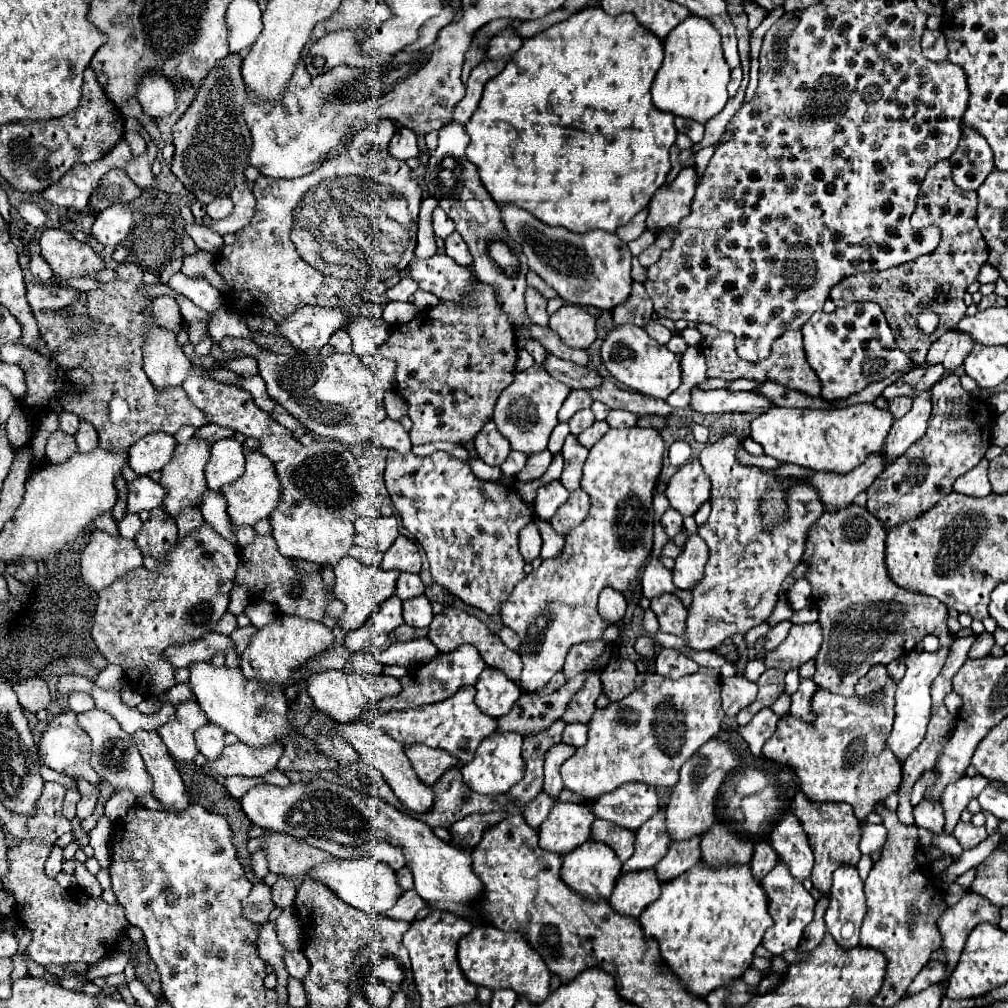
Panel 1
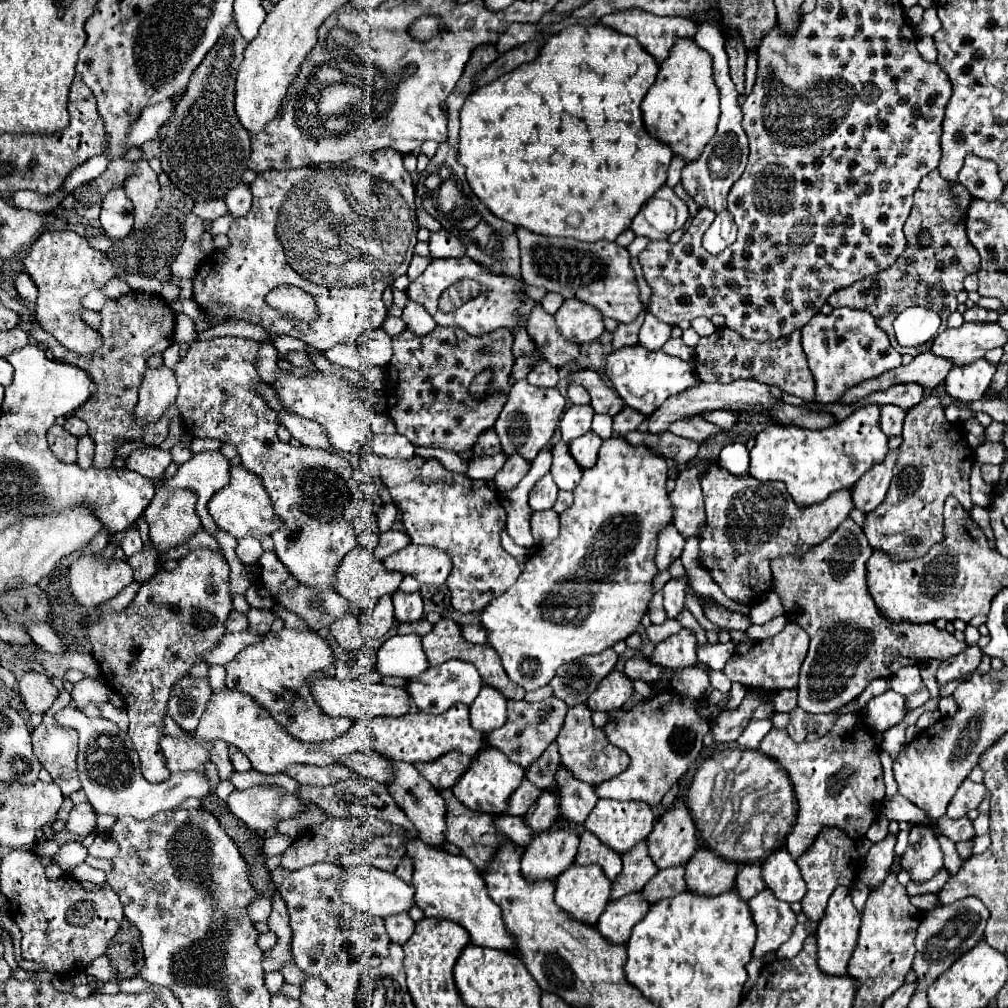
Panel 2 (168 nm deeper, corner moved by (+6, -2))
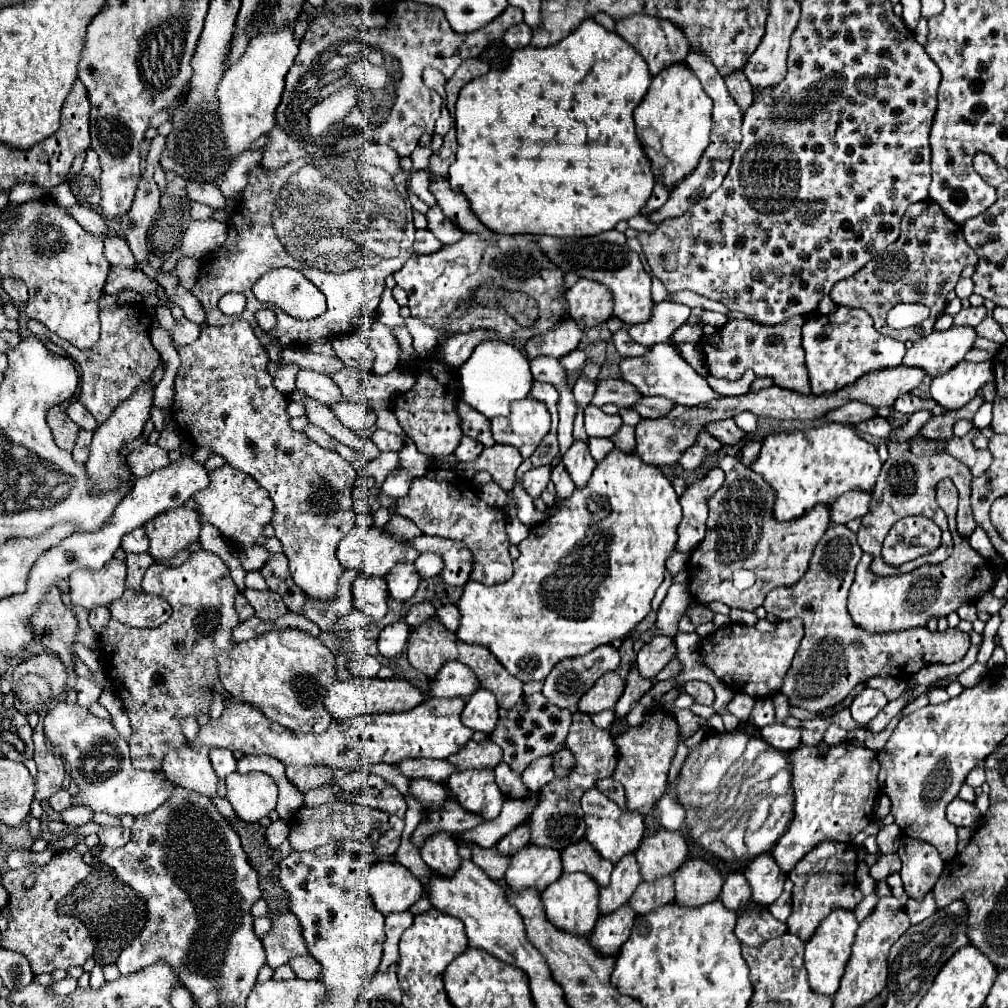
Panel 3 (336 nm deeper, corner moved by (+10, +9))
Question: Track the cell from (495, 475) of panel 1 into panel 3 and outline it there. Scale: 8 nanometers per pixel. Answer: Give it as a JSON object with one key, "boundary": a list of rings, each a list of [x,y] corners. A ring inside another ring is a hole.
{"boundary":[[[376,430],[370,438],[372,438],[372,442],[374,442],[374,444],[378,444],[378,448],[380,448],[380,450],[384,450],[384,452],[388,452],[388,450],[400,450],[400,448],[402,448],[402,444],[404,444],[404,442],[402,442],[402,438],[398,438],[398,436],[396,436],[396,434],[392,434],[392,432],[386,432],[386,430]],[[388,442],[390,442],[390,444],[394,442],[394,444],[396,444],[396,448],[386,448],[386,446],[382,448],[382,444],[388,444]]]}

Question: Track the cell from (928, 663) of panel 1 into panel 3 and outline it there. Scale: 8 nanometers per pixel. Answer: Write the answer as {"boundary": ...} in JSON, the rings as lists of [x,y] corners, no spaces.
{"boundary":[[[864,688],[854,700],[852,700],[852,706],[848,706],[852,718],[864,726],[872,720],[872,716],[876,716],[884,706],[888,704],[886,696],[880,692],[880,690],[874,690],[874,688]]]}

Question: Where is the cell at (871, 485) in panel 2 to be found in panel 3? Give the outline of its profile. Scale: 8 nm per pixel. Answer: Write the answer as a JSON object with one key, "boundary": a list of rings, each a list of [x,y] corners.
{"boundary":[[[846,492],[834,508],[830,508],[830,524],[848,524],[850,520],[862,518],[870,502],[870,492]]]}

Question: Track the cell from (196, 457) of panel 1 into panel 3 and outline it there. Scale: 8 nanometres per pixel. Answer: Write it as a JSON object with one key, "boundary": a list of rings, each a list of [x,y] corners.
{"boundary":[[[178,506],[170,512],[164,512],[162,516],[156,516],[154,520],[150,520],[150,524],[144,524],[144,528],[150,540],[148,554],[154,560],[164,562],[194,544],[202,526],[196,510]]]}

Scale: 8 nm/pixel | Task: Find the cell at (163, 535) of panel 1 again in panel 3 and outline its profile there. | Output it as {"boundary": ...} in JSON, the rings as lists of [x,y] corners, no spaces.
{"boundary":[[[128,554],[126,564],[126,590],[120,600],[110,604],[110,618],[126,626],[160,626],[170,618],[170,604],[166,600],[158,600],[142,592],[140,586],[144,572],[148,570],[148,566],[154,564],[154,560],[150,558],[150,554]]]}

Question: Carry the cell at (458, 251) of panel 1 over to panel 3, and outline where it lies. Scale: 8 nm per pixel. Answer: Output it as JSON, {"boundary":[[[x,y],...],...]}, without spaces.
{"boundary":[[[432,206],[428,212],[426,212],[426,218],[428,218],[428,230],[442,242],[442,244],[454,244],[458,242],[464,232],[436,206]]]}

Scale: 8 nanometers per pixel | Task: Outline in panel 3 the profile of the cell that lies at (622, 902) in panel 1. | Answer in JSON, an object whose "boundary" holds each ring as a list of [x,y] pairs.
{"boundary":[[[624,904],[610,916],[600,916],[590,934],[590,944],[594,944],[594,950],[602,956],[616,956],[622,944],[630,938],[634,918],[636,916],[634,912],[630,912],[628,904]]]}

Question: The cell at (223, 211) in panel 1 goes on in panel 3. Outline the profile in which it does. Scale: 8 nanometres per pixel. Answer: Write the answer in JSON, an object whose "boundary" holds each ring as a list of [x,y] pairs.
{"boundary":[[[188,180],[186,182],[186,192],[188,192],[190,200],[206,204],[206,206],[216,208],[216,210],[224,208],[224,204],[226,204],[226,198],[220,192],[220,188],[216,188],[210,182],[192,182],[192,180]]]}

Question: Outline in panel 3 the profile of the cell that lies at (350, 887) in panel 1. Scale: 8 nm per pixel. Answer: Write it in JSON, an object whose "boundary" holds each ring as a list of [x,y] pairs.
{"boundary":[[[398,862],[374,864],[364,878],[370,894],[374,896],[376,910],[382,914],[406,912],[424,894],[420,880]]]}

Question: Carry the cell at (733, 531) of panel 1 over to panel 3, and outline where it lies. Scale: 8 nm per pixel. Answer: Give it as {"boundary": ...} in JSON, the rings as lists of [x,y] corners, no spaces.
{"boundary":[[[654,638],[652,642],[648,642],[642,652],[638,652],[638,660],[636,660],[636,668],[640,672],[642,678],[654,678],[674,656],[676,652],[676,644],[670,638]]]}

